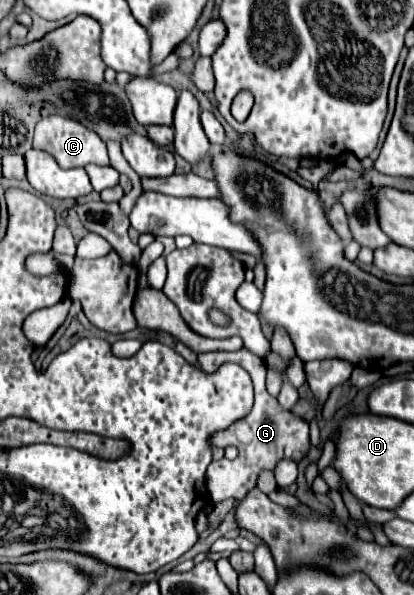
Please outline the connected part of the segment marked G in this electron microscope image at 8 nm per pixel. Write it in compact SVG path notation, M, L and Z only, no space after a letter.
M242 347L236 353L224 353L224 351L200 353L198 361L200 361L200 367L208 373L218 371L218 367L222 363L238 363L240 367L244 367L250 373L250 377L254 381L254 407L252 407L252 411L244 419L232 423L232 427L218 437L218 441L222 439L222 443L234 445L238 449L238 457L234 461L228 461L226 457L220 461L212 461L206 470L205 479L208 495L213 503L218 503L226 497L244 499L244 495L248 495L256 487L260 471L264 471L264 469L274 471L276 463L282 459L290 459L294 463L300 463L308 455L308 451L310 451L308 421L294 415L292 411L282 409L278 399L270 397L270 393L266 391L266 385L264 385L264 381L266 381L264 359L250 353L246 347Z

